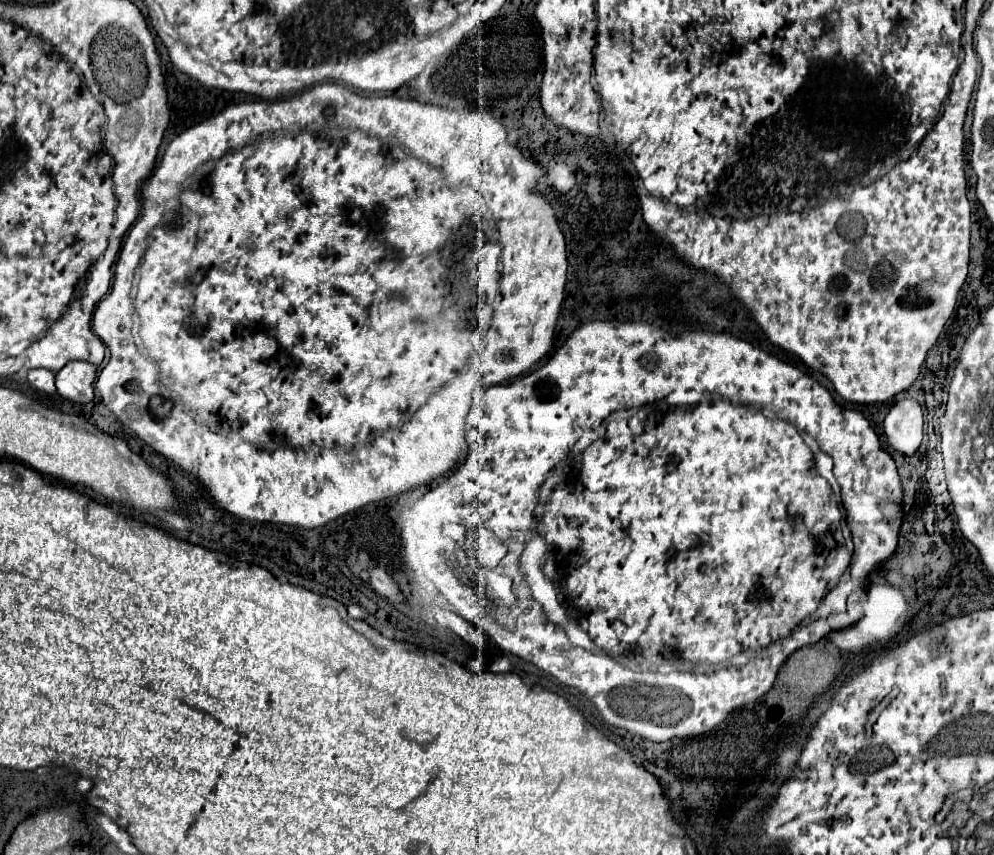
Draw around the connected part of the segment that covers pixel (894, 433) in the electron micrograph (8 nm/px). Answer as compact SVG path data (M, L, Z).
M899 400L887 414L883 428L889 436L889 444L903 456L913 456L923 438L923 408L917 400Z

